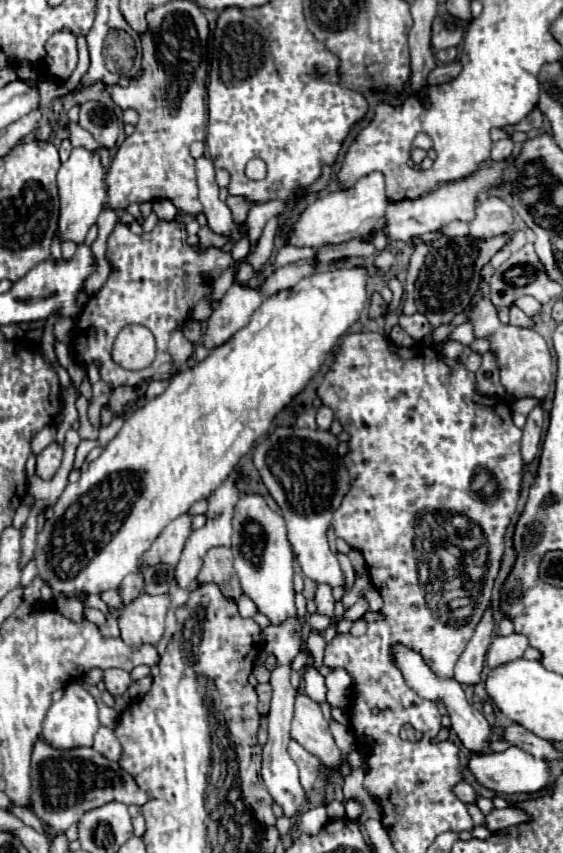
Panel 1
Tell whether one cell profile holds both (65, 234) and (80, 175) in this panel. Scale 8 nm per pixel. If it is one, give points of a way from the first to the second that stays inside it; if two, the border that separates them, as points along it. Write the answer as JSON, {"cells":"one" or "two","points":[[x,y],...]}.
{"cells":"one","points":[[63,230]]}

